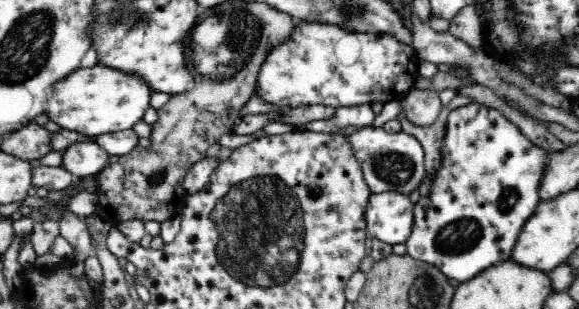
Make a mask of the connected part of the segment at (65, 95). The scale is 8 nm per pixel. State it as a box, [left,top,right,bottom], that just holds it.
[47,65,154,136]

